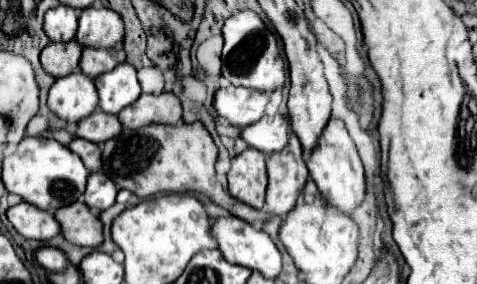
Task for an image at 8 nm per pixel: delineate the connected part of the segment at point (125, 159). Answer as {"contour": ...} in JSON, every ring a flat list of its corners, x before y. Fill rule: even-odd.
{"contour":[[202,122,194,124,150,124,138,130,124,130,118,138,104,144,102,150,102,168,104,174,118,186,134,192,140,198,148,198,154,194,168,192,200,192,206,194,214,204,230,210,230,214,246,220,246,222,264,222,270,218,266,210,256,210,248,204,232,198,220,182,216,182,214,164,218,158,218,148,212,142,212,136,202,126],[230,198,230,204,228,204]]}

